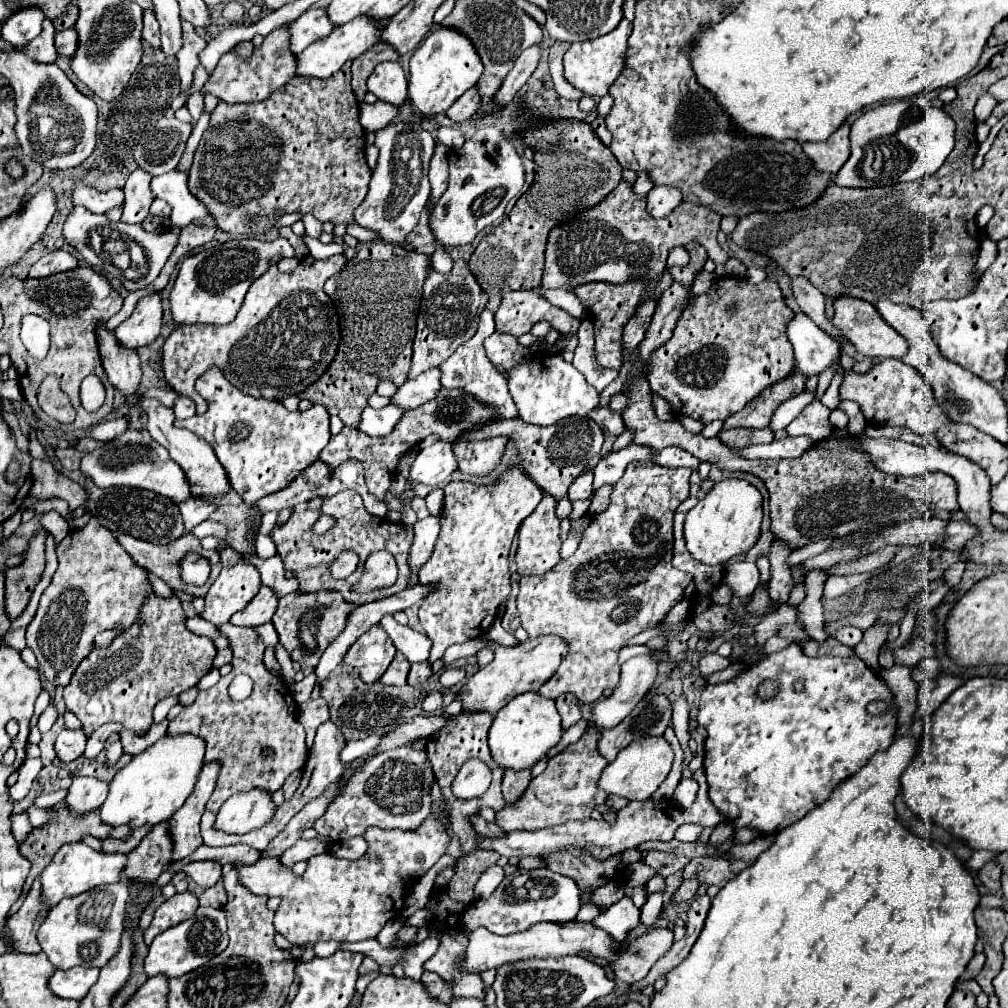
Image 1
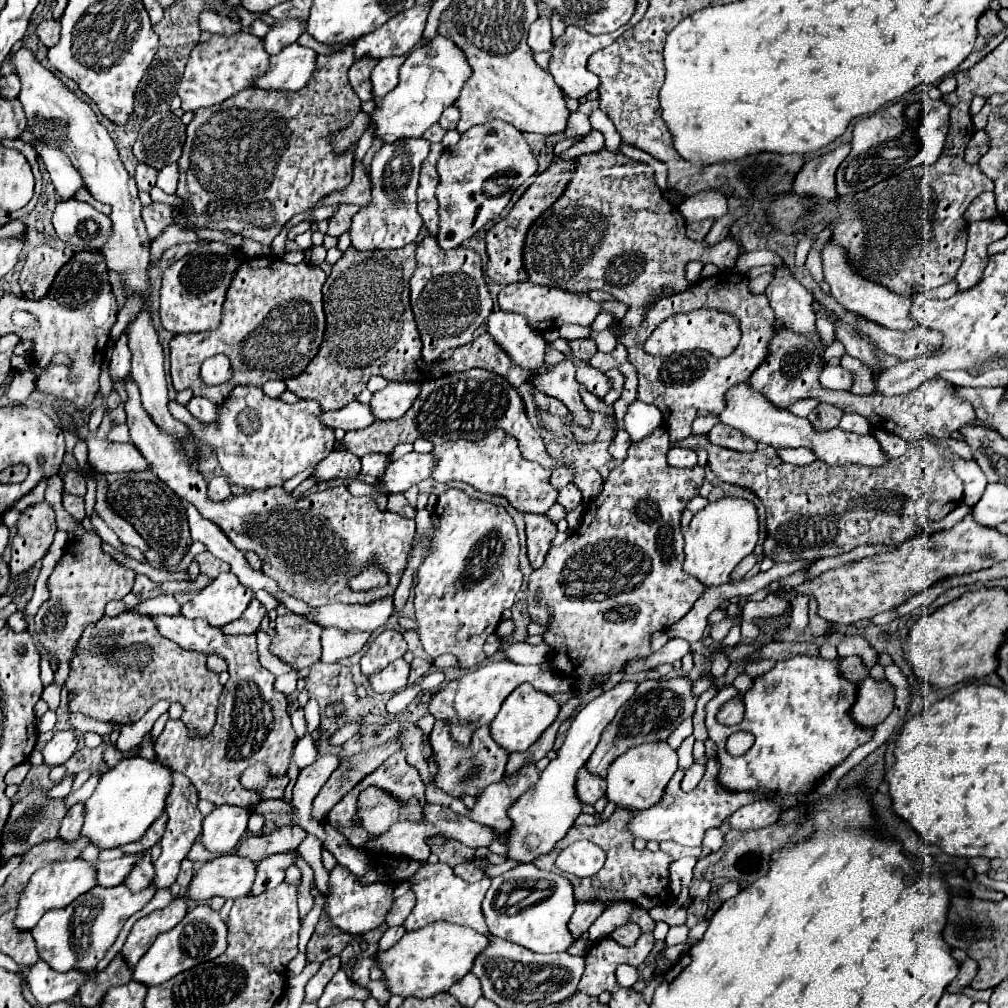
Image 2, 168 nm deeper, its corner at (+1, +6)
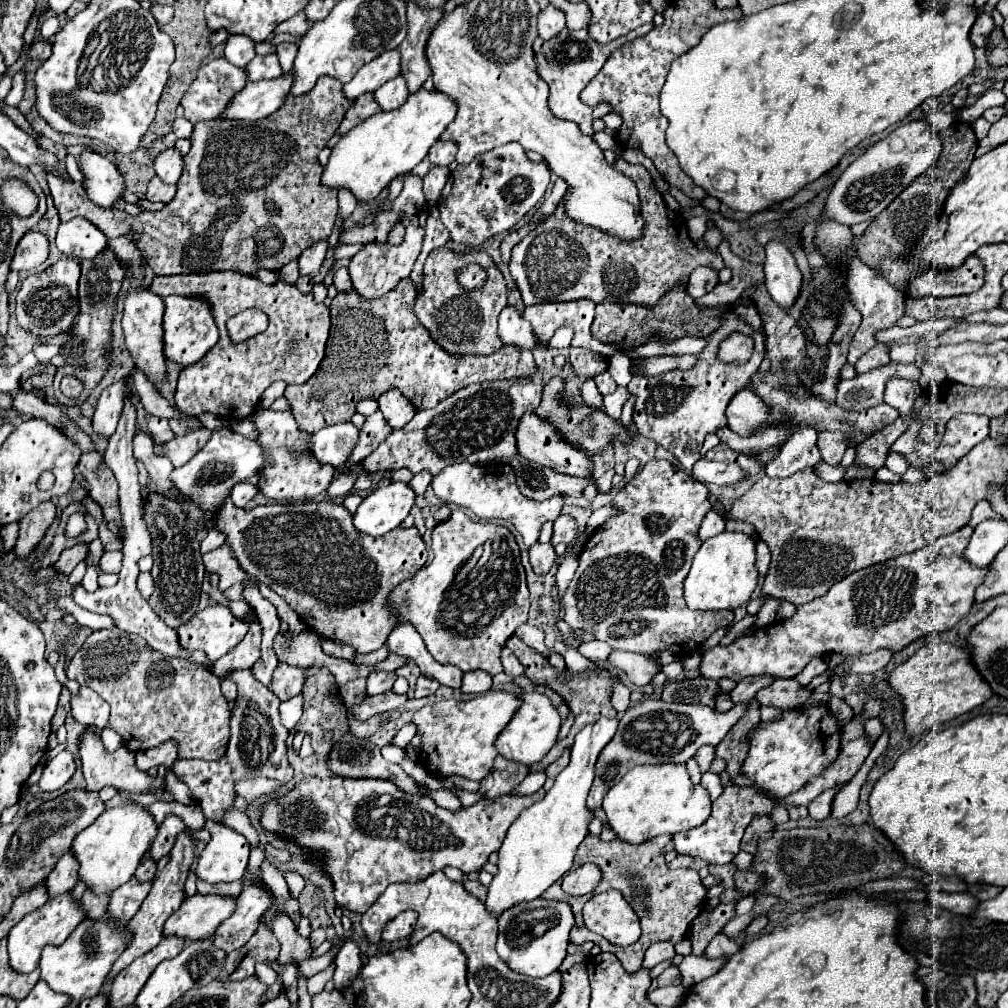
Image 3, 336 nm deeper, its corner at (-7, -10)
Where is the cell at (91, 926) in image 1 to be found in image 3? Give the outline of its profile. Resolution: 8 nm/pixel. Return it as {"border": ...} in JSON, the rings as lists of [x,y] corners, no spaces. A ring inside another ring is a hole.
{"border":[[[101,918],[97,922],[83,920],[69,936],[67,942],[59,948],[43,948],[41,952],[41,980],[49,984],[51,990],[71,996],[73,1000],[85,1000],[99,994],[105,976],[109,974],[113,962],[125,948],[127,928],[107,928],[107,922]]]}

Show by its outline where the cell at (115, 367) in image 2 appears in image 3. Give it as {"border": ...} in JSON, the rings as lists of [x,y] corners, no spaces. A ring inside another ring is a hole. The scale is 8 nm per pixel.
{"border":[[[115,382],[107,386],[101,398],[97,400],[95,414],[93,414],[93,430],[99,436],[109,438],[117,428],[121,410],[123,410],[123,382]]]}

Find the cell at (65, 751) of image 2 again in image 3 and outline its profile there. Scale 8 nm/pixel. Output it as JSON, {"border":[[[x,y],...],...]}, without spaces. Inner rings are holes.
{"border":[[[61,752],[55,758],[51,758],[45,768],[43,774],[39,778],[39,788],[43,792],[53,792],[59,790],[63,784],[67,784],[67,780],[73,776],[75,772],[75,760],[71,752]]]}

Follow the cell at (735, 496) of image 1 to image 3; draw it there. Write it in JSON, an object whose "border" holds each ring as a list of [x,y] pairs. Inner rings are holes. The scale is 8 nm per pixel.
{"border":[[[721,532],[719,536],[707,538],[693,558],[689,576],[685,578],[685,602],[691,610],[735,610],[749,602],[757,588],[755,568],[755,540],[741,532]]]}

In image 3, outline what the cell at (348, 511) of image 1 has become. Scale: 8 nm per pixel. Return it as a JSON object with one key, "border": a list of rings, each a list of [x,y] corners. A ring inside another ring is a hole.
{"border":[[[229,502],[215,528],[227,536],[227,544],[241,568],[277,592],[309,628],[313,628],[321,638],[351,644],[361,654],[373,652],[385,644],[395,624],[395,618],[387,608],[387,596],[401,580],[411,578],[427,562],[427,546],[415,526],[407,530],[393,528],[379,538],[371,538],[355,532],[353,516],[341,504],[329,502],[265,504],[253,510],[235,508],[235,504]]]}

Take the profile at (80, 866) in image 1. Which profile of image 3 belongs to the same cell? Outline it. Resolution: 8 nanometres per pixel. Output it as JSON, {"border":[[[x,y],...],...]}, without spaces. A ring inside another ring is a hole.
{"border":[[[69,892],[63,896],[57,896],[57,900],[47,902],[43,908],[37,908],[35,912],[27,914],[19,924],[15,924],[7,936],[7,948],[9,948],[9,966],[15,972],[29,974],[39,966],[39,954],[41,948],[47,944],[61,946],[67,936],[83,922],[83,912],[79,912],[79,902],[73,902]]]}

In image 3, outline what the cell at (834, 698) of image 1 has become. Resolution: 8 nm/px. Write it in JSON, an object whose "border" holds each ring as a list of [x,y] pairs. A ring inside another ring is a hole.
{"border":[[[813,706],[805,712],[787,712],[779,722],[761,722],[759,728],[751,732],[743,774],[757,786],[769,790],[769,794],[785,798],[803,788],[811,778],[819,776],[835,760],[841,748],[839,734],[841,726],[827,706]]]}

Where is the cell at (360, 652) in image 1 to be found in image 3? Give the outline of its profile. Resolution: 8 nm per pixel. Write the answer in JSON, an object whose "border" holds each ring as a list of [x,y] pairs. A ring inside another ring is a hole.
{"border":[[[371,672],[367,676],[367,694],[383,694],[391,690],[395,678],[395,672]]]}

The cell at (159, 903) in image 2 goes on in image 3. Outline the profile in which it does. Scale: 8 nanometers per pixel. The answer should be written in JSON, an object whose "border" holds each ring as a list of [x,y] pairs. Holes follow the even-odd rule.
{"border":[[[195,894],[185,898],[181,908],[173,912],[165,926],[163,936],[179,936],[183,940],[211,938],[215,928],[231,916],[237,900],[229,896],[203,896]]]}

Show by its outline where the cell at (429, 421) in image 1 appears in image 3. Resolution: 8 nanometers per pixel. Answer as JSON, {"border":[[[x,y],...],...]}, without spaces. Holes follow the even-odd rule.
{"border":[[[539,366],[531,376],[469,384],[439,402],[435,408],[417,412],[405,428],[391,432],[387,440],[363,460],[363,468],[367,472],[409,468],[413,474],[427,470],[435,476],[449,464],[457,462],[505,464],[517,454],[515,428],[519,424],[519,416],[523,416],[525,410],[537,408],[541,402],[541,390]]]}

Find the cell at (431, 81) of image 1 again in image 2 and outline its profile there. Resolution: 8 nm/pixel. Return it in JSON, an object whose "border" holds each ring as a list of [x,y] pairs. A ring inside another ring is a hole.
{"border":[[[437,34],[437,38],[433,38],[429,44],[417,46],[415,50],[409,52],[407,60],[403,62],[403,66],[399,70],[399,76],[401,76],[401,80],[399,80],[397,88],[391,90],[385,98],[377,98],[377,112],[371,114],[371,124],[375,124],[375,136],[381,136],[383,142],[391,142],[391,140],[399,140],[399,138],[419,138],[419,136],[423,136],[423,132],[429,126],[439,122],[443,110],[447,106],[451,106],[459,98],[459,92],[461,92],[463,84],[471,76],[471,66],[467,62],[465,52],[461,52],[453,42],[449,42],[447,38]]]}

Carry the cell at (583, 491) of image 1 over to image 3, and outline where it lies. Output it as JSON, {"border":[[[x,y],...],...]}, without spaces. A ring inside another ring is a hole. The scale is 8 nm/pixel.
{"border":[[[559,516],[553,522],[553,536],[551,536],[551,544],[559,544],[559,542],[571,542],[577,536],[575,530],[575,520],[571,516]]]}

